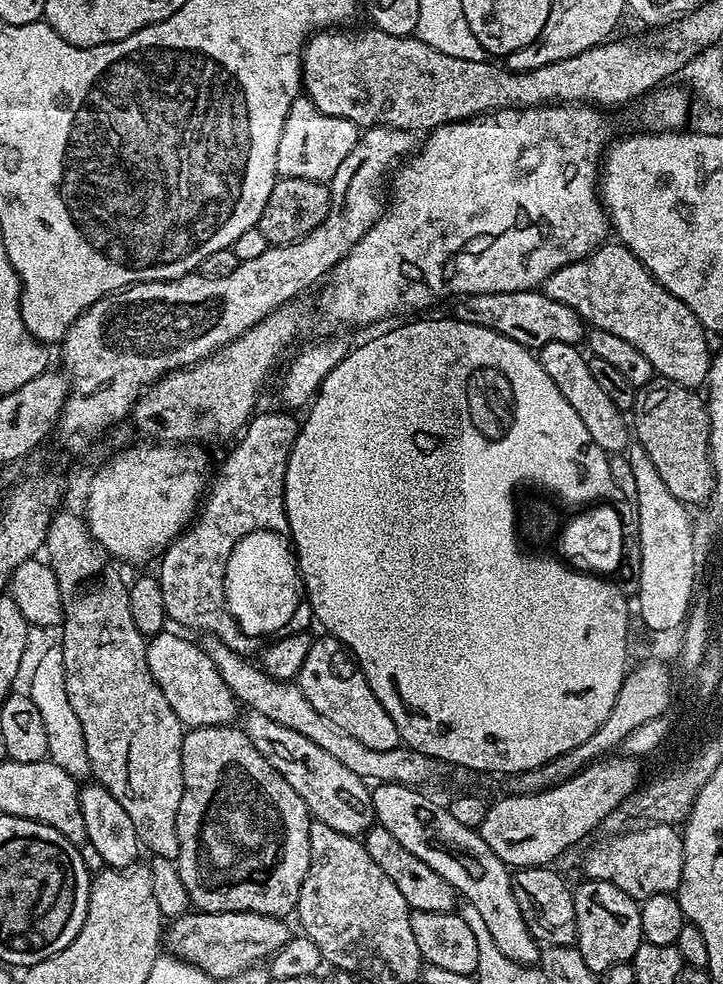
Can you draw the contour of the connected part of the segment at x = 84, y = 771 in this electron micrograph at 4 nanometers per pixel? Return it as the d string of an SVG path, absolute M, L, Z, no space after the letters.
M58 646L48 648L40 656L40 661L32 668L32 681L26 688L26 694L38 706L42 713L42 723L46 725L46 746L48 747L48 759L53 760L66 774L73 776L77 782L84 782L92 776L92 767L90 766L90 754L86 754L86 734L82 734L82 722L78 722L78 714L74 714L70 706L70 697L66 694L66 670L62 670L62 650Z

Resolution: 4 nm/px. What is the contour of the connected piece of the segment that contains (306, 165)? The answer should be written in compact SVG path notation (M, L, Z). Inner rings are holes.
M297 98L286 114L286 122L282 126L282 138L278 138L278 162L276 171L281 177L306 178L307 180L331 181L332 175L342 166L346 154L354 150L354 146L360 141L361 129L347 118L334 118L330 114L322 114L318 106L307 98Z

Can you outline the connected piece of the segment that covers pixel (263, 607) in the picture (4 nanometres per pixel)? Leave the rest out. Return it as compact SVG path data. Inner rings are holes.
M256 526L256 534L236 538L230 546L232 562L222 570L222 586L229 617L245 637L275 637L302 608L302 581L292 547L292 531Z

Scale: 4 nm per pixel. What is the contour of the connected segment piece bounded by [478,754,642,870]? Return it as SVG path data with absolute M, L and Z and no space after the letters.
M623 754L617 758L593 762L552 788L493 799L478 830L486 846L512 870L551 865L567 848L595 833L603 819L642 784L641 761Z

